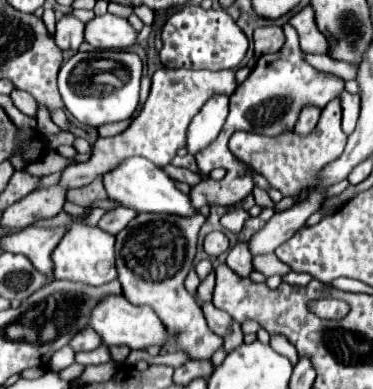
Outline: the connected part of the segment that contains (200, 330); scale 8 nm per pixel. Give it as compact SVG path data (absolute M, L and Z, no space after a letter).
M141 212L133 222L117 234L117 280L123 286L123 296L137 306L151 306L163 324L175 332L175 338L163 348L167 352L185 350L193 360L209 360L213 352L223 344L223 338L207 328L203 312L197 300L185 290L183 280L193 268L197 252L197 234L205 216L171 216L171 214L147 214Z

